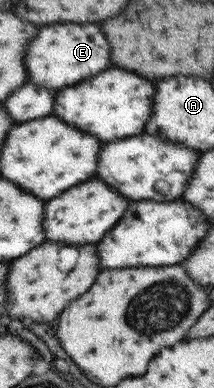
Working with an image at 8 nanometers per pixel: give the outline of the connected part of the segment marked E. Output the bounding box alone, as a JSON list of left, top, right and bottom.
[25,22,111,90]

